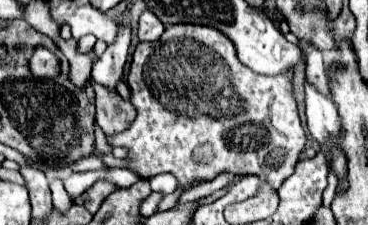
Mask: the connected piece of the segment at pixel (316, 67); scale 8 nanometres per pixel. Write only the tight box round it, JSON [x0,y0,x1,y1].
[304,43,330,99]

